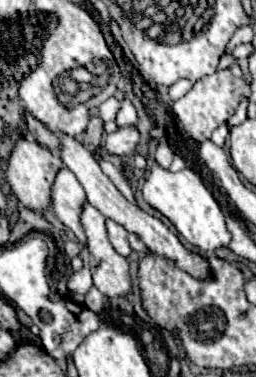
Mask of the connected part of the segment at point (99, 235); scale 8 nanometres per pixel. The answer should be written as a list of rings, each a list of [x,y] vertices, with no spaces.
[[[88,202],[84,204],[82,226],[88,238],[86,244],[90,254],[90,270],[92,270],[94,286],[108,298],[128,296],[132,292],[128,260],[112,248],[104,226],[104,216]]]

